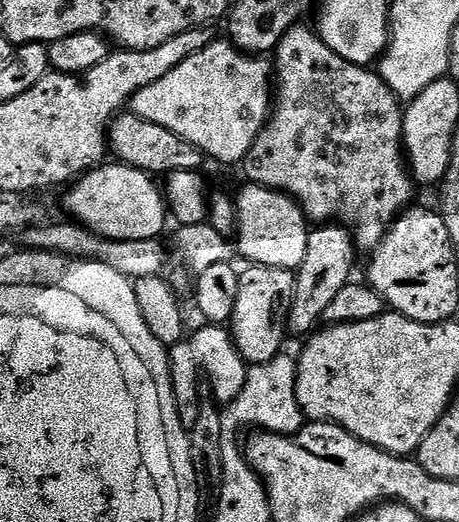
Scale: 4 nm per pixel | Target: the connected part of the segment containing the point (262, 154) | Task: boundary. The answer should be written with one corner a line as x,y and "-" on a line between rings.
300,23
298,25
294,25
292,29
289,31
285,31
285,35
281,39
281,43
278,47
276,47
273,54
273,81
274,81
274,89
273,89
273,108
271,110
271,116
267,118
267,125
262,129
257,135
257,139
253,143
253,147
248,151
247,156
243,158
241,162
241,170
243,169
243,173
247,176
246,180
253,185
263,185
266,189
278,189
280,193
286,193
287,196
294,199
297,204
299,204
299,208
303,210
303,214
307,216
308,222
311,223
331,223
331,222
339,222
342,223
346,228
351,230
351,236
355,238
355,248
356,250
363,251
363,249
367,249
366,251
374,251
376,247
381,243
381,239
384,235
387,234
387,230
391,227
391,222
395,220
396,217
399,216
400,213
403,212
404,209
408,208
412,204
411,201
415,197
415,192
417,192
417,186
407,168
407,162
405,160
405,150
403,145
403,114
404,114
404,106
401,104
398,97
395,96
395,92
387,86
385,82
383,82
383,78
379,76
378,72
374,68
364,67
362,65
354,65
353,63
349,63
345,59
341,59
341,55
337,55
337,51
333,51
326,45
324,41
319,37
318,32
314,28
306,29
306,24

